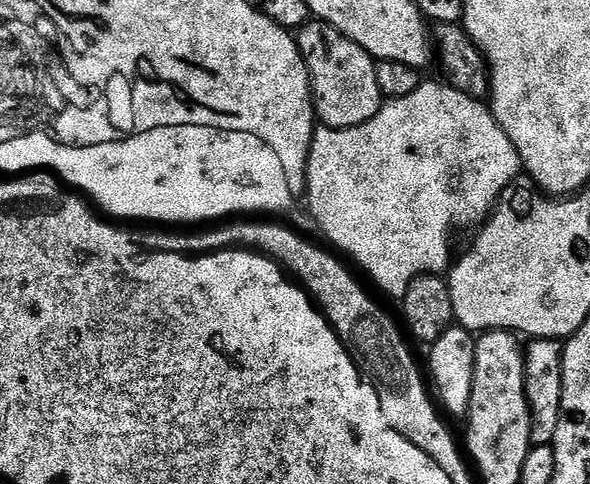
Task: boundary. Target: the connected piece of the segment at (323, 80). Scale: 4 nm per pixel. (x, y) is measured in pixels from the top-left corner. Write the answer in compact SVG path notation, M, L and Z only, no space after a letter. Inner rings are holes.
M324 26L320 29L321 31L311 30L307 31L309 34L305 36L304 42L302 38L303 49L307 51L303 55L303 60L308 65L308 75L312 81L312 101L319 125L341 130L342 128L354 128L358 124L366 124L366 120L370 120L370 116L377 114L382 105L382 95L378 88L378 76L376 75L376 59L369 56L362 48L358 48L354 40L342 36L342 32L338 32L333 26ZM323 38L324 54L316 54L320 50L320 41Z

